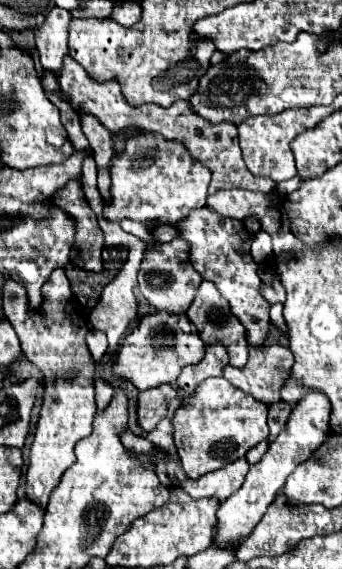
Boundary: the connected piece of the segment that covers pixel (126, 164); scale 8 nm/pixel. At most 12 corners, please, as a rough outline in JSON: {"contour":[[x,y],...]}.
{"contour":[[155,132],[111,160],[103,216],[175,224],[211,172]]}

